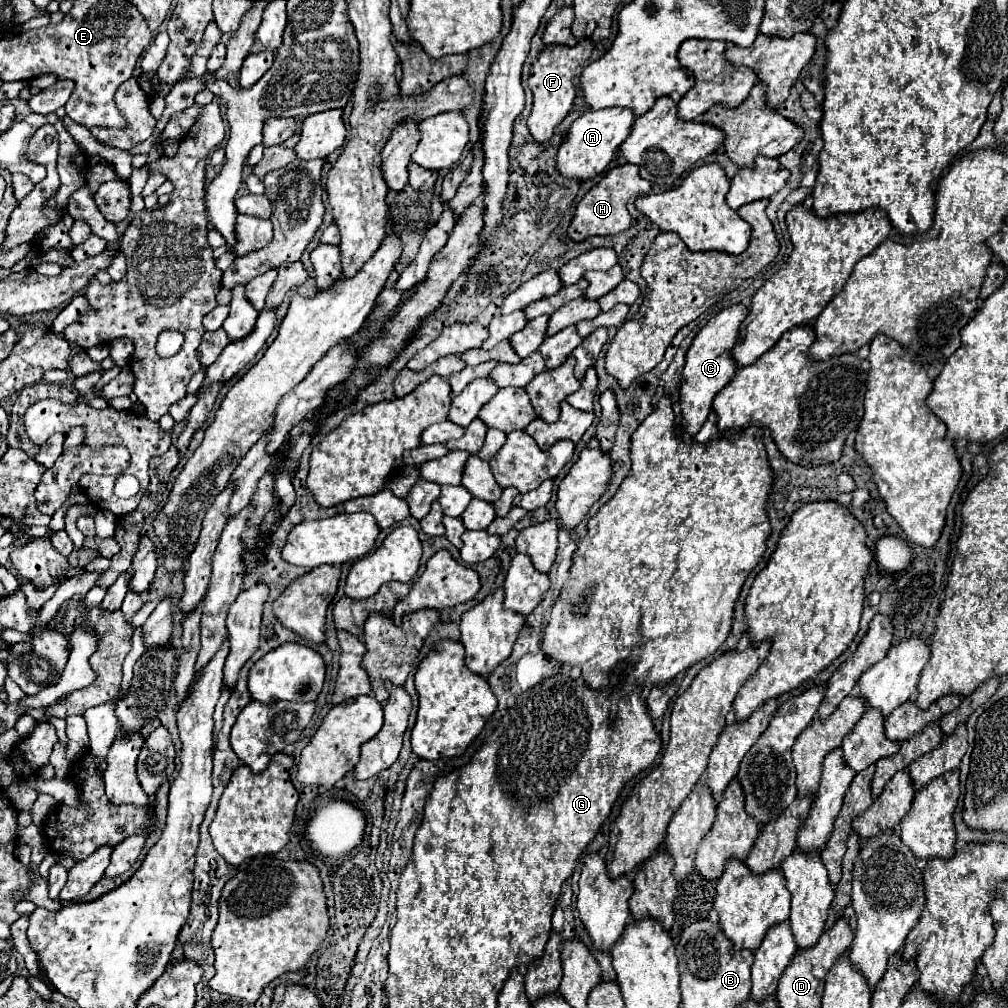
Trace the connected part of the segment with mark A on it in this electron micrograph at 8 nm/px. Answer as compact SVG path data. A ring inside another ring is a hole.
M621 107L583 113L577 121L573 121L573 125L567 133L567 139L563 141L563 145L559 147L559 151L555 155L557 173L561 173L563 177L569 177L569 179L587 181L587 179L593 179L595 175L599 175L601 171L605 171L605 167L615 159L621 141L625 141L625 137L629 135L633 121L635 121L633 111L621 109Z

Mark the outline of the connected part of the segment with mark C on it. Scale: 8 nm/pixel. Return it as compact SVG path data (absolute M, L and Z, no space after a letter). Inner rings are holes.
M743 303L723 309L713 319L709 319L709 323L697 333L697 337L693 339L693 343L687 351L685 369L681 375L681 415L683 415L681 423L689 435L699 433L707 415L711 413L715 395L731 381L731 377L739 369L731 351L739 339L739 327L741 327L743 319L747 317L747 313L749 313L749 309Z

